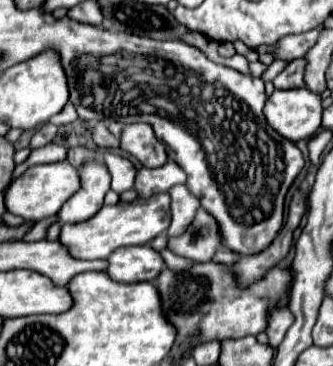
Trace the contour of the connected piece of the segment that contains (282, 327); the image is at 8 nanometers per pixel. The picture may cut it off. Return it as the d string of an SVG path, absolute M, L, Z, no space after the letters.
M274 309L274 313L270 313L270 331L266 331L268 335L268 343L276 349L280 345L280 341L284 339L288 327L294 323L294 315L292 311L286 309Z

